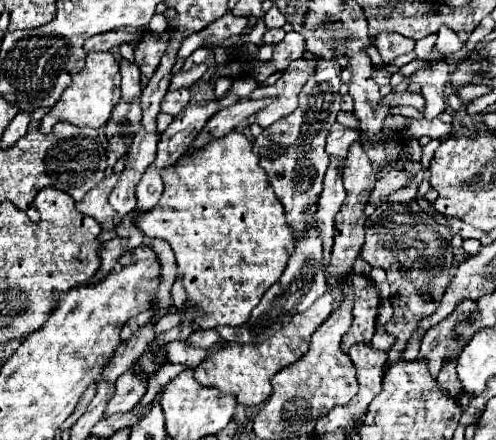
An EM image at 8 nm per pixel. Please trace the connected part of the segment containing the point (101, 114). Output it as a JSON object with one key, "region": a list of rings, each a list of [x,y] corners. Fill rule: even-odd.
{"region":[[[88,52],[86,66],[72,76],[72,84],[64,90],[58,104],[42,118],[40,132],[50,134],[56,122],[70,122],[74,126],[100,128],[108,122],[112,108],[120,100],[120,64],[112,52]]]}

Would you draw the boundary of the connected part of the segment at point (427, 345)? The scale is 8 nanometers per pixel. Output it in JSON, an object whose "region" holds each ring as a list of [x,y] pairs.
{"region":[[[466,302],[456,310],[456,314],[452,314],[450,318],[444,318],[442,324],[432,326],[426,332],[426,336],[422,340],[422,346],[420,346],[420,358],[428,362],[428,370],[430,370],[432,378],[438,376],[446,352],[452,350],[452,346],[456,346],[454,326],[464,322],[466,318],[470,318],[470,314],[474,314],[474,304]]]}

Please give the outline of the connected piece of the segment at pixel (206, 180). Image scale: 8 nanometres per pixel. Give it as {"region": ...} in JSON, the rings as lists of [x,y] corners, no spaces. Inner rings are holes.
{"region":[[[232,130],[230,134],[210,140],[200,150],[182,156],[176,164],[160,172],[164,180],[164,194],[158,206],[136,220],[136,226],[148,238],[162,238],[176,254],[176,280],[172,286],[174,306],[184,314],[184,324],[194,324],[194,330],[216,328],[222,324],[242,326],[254,306],[258,306],[262,294],[278,282],[290,250],[294,250],[294,238],[286,226],[282,204],[278,202],[266,174],[258,166],[258,156],[252,152],[250,140]]]}

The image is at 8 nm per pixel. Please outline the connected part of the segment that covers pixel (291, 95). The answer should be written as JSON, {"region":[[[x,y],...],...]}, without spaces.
{"region":[[[300,70],[300,74],[286,74],[286,76],[282,76],[282,80],[276,82],[274,86],[258,86],[252,92],[254,100],[258,100],[258,98],[272,98],[272,104],[256,114],[258,124],[262,128],[268,128],[274,120],[294,112],[296,104],[298,104],[298,94],[300,94],[304,82],[306,82],[306,78],[304,78],[304,72]]]}

